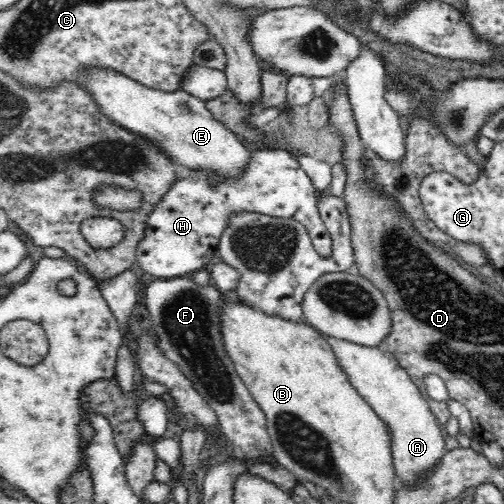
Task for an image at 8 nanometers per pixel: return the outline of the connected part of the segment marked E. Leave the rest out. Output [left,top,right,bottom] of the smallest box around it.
[76,66,250,180]

